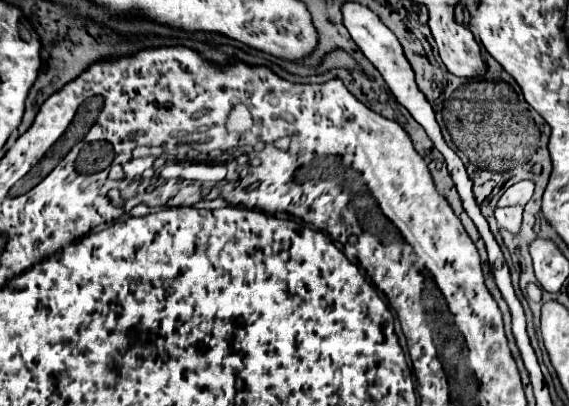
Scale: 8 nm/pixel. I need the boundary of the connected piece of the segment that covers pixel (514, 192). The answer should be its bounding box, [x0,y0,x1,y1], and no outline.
[497,181,533,207]

